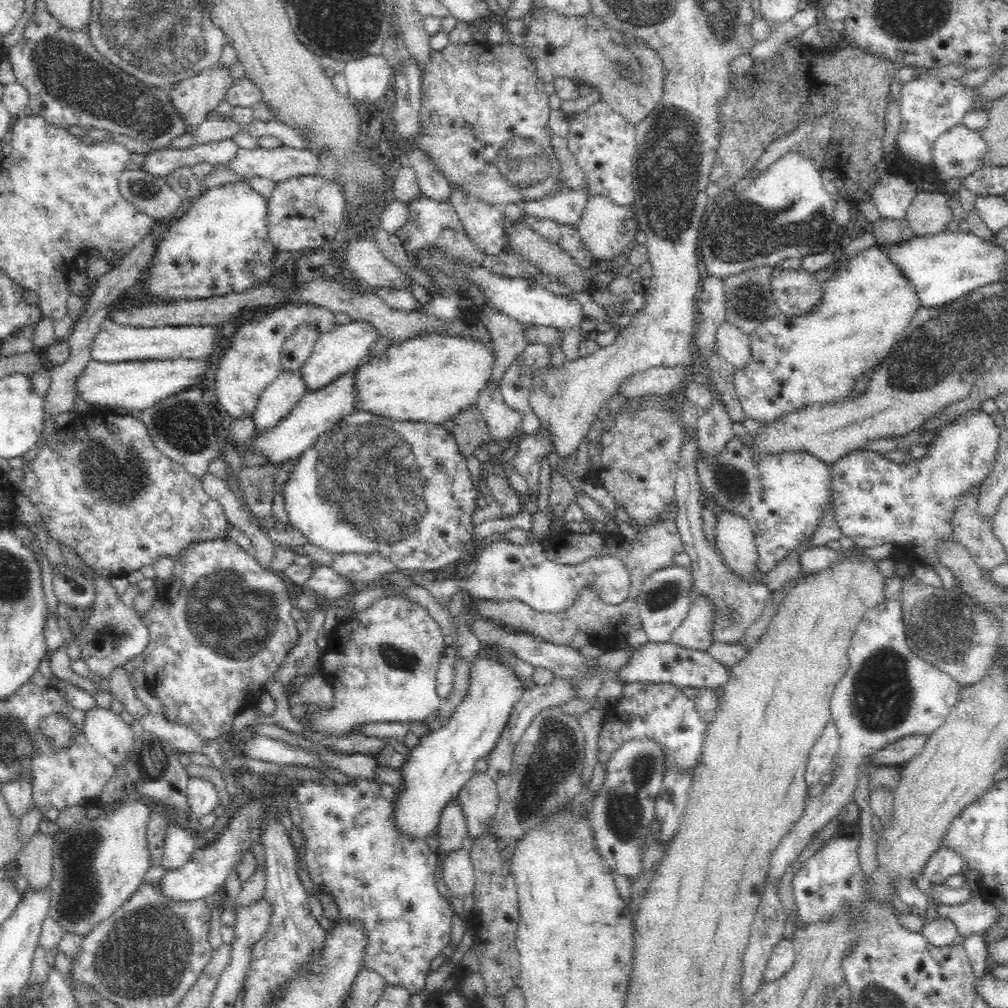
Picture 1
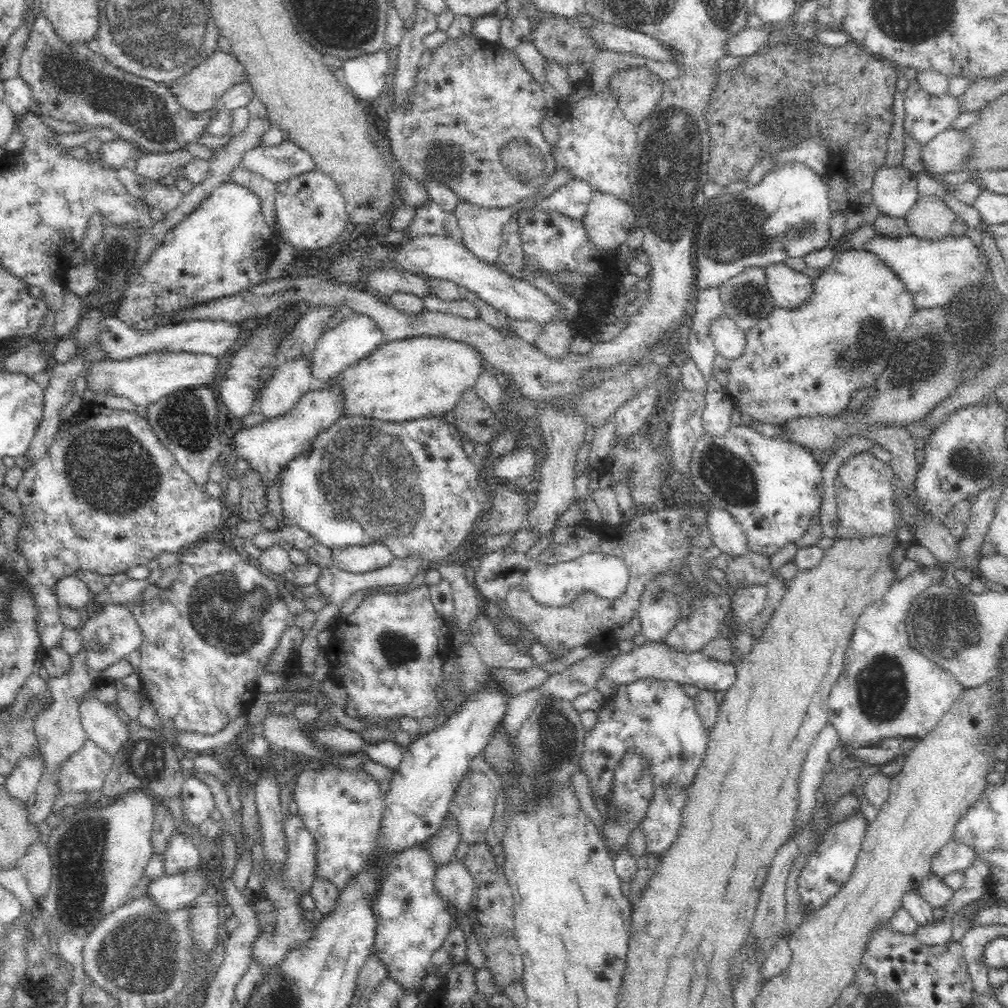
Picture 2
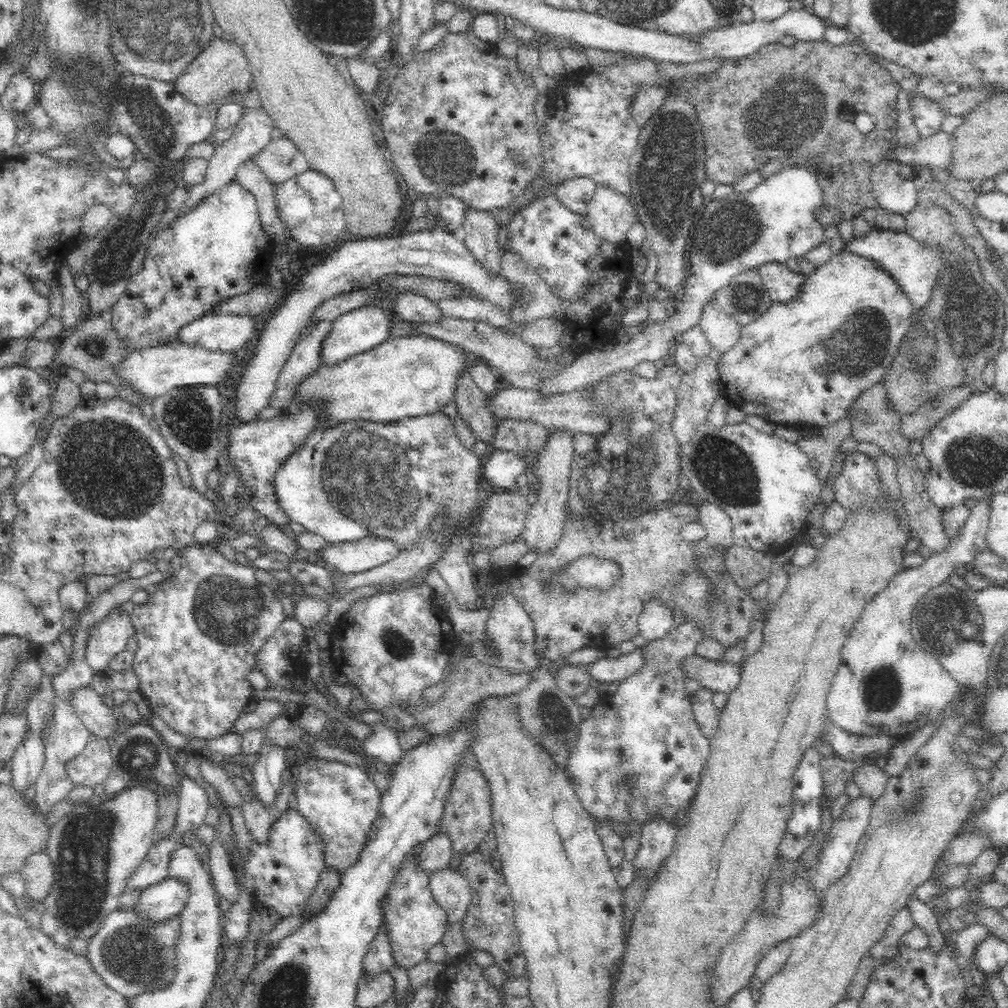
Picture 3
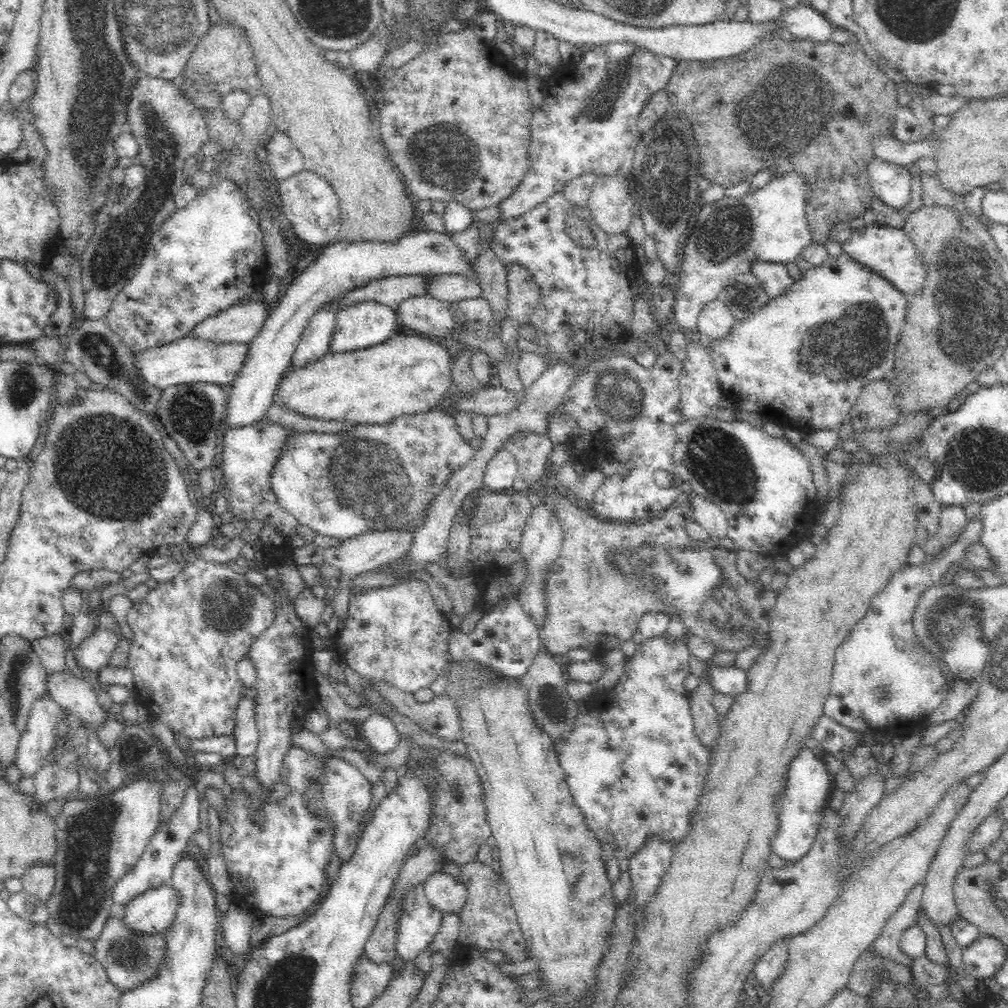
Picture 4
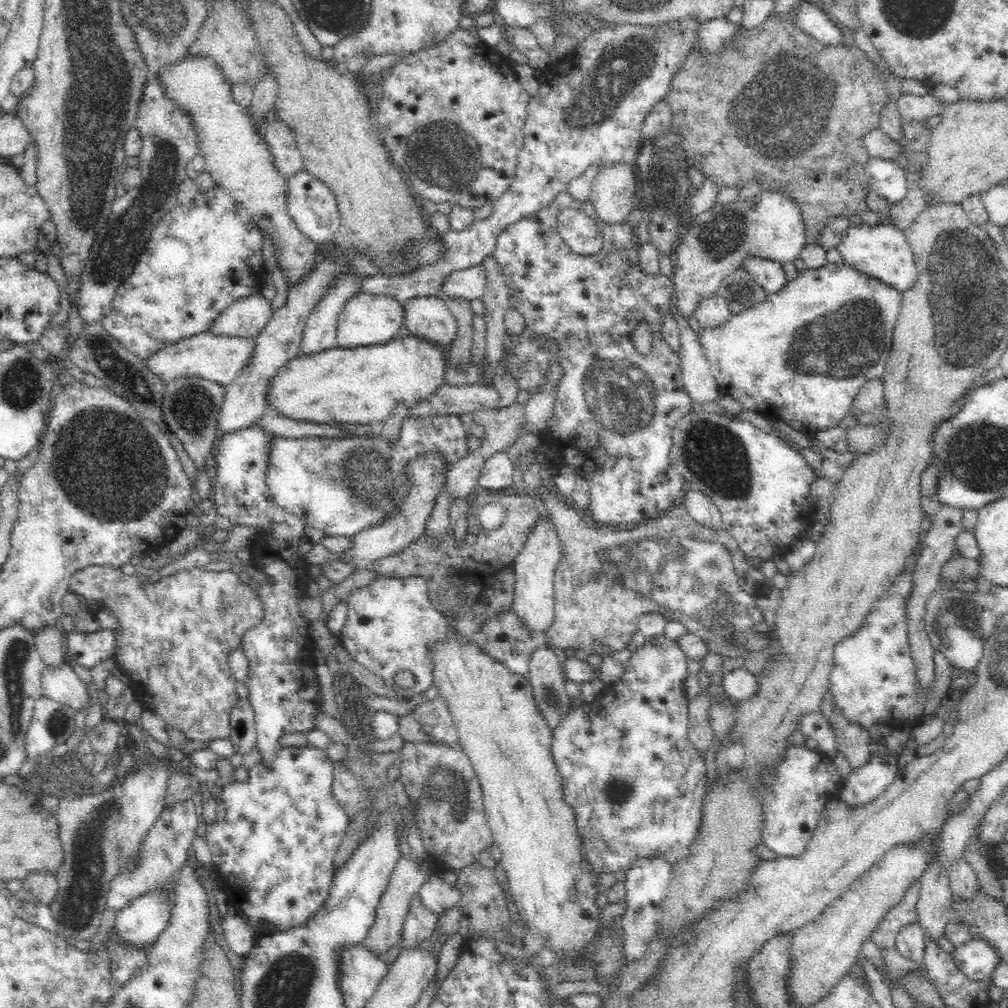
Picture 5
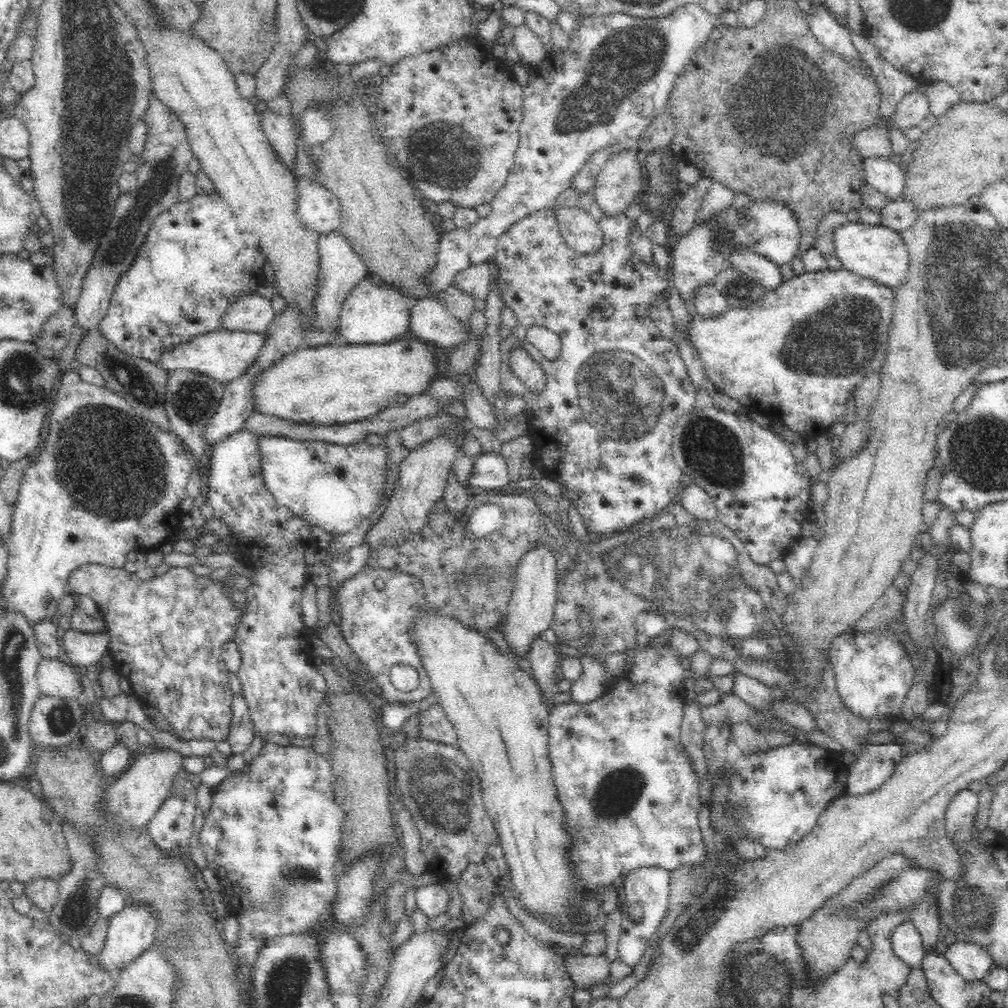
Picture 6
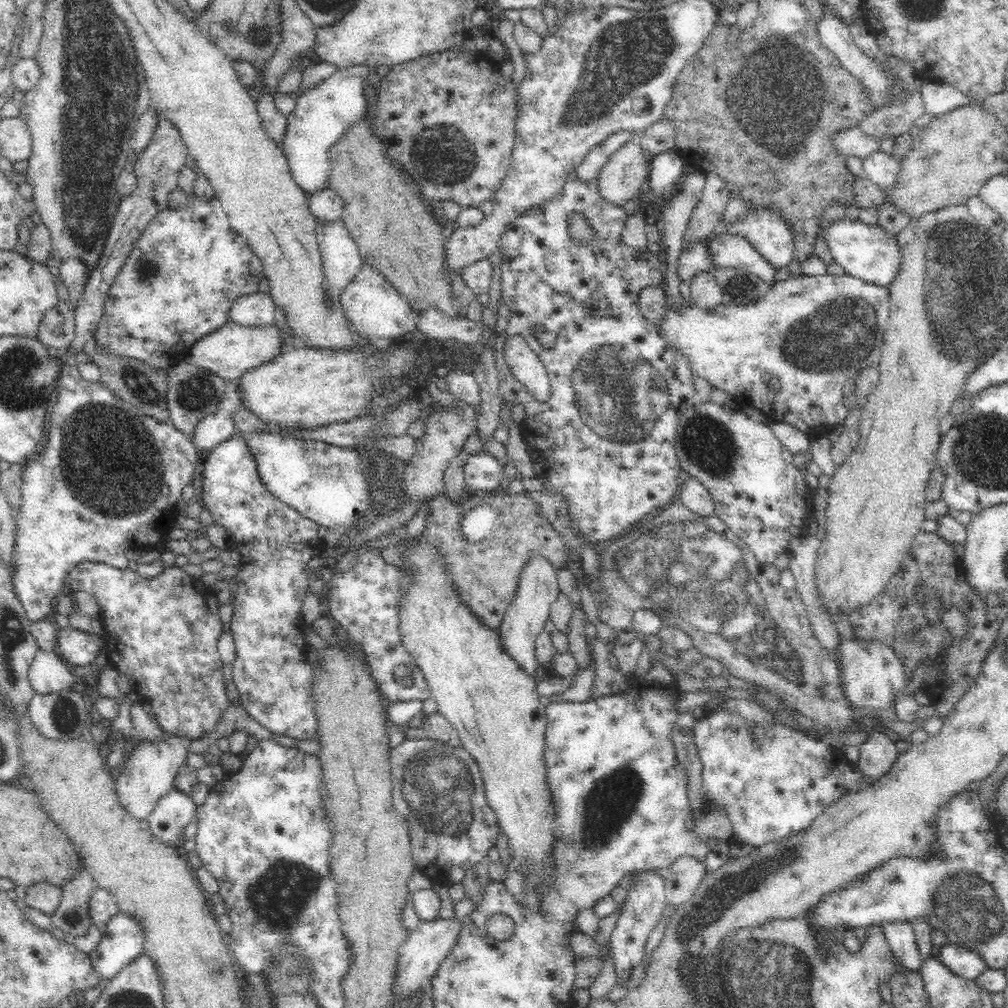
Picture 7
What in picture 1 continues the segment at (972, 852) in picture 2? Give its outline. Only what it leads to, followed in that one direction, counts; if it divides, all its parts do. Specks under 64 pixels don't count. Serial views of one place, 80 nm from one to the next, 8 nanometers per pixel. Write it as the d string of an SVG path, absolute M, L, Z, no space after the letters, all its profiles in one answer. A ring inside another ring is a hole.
M941 847L927 862L923 876L930 883L942 884L962 874L968 865L967 858L958 850Z

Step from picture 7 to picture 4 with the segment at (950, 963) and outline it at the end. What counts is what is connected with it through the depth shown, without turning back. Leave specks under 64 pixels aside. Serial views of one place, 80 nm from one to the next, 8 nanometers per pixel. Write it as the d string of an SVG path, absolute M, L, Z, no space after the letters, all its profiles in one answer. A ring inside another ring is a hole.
M982 935L962 949L962 966L966 975L976 979L991 978L1006 960L1002 941Z

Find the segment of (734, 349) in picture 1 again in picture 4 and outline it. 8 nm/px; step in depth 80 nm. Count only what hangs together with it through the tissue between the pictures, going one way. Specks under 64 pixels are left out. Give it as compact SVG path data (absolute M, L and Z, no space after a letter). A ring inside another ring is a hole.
M716 298L707 302L697 316L696 330L708 338L719 339L731 329L735 318L726 303Z

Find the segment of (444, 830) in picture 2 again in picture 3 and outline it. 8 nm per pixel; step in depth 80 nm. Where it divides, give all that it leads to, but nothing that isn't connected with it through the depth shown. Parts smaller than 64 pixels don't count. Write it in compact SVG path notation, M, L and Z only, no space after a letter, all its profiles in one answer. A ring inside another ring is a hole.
M435 834L420 845L422 850L416 857L416 867L420 871L430 874L449 866L452 858L451 844L443 834Z

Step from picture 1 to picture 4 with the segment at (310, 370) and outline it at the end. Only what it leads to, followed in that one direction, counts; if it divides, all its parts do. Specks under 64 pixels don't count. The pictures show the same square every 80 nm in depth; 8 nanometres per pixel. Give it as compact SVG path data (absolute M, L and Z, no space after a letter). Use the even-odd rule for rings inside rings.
M364 299L344 305L336 314L336 328L330 342L330 351L351 351L365 349L386 342L398 334L398 307L384 305L372 299Z

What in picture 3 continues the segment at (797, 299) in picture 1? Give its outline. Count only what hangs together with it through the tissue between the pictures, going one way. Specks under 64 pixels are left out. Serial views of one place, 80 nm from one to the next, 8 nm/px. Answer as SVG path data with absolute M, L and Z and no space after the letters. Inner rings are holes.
M766 263L755 269L772 301L791 299L804 278L803 274L794 274L786 263Z

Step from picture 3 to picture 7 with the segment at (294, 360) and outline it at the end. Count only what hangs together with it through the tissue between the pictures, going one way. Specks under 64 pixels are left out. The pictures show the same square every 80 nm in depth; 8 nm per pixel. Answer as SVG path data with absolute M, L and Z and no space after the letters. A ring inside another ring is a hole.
M316 217L317 241L324 259L326 279L330 283L330 297L338 298L347 282L362 264L358 247L344 219L320 221Z

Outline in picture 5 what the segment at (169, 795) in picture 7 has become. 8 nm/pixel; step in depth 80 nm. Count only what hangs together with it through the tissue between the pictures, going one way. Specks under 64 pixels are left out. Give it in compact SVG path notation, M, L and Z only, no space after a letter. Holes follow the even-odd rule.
M192 799L170 803L165 805L155 823L145 836L143 843L143 864L138 870L121 877L116 876L108 892L106 892L106 909L120 910L125 908L131 901L134 901L144 893L148 893L152 887L158 886L158 883L164 882L172 874L178 873L182 866L186 864L188 849L197 837L195 832L198 826L198 814L196 814L196 805Z

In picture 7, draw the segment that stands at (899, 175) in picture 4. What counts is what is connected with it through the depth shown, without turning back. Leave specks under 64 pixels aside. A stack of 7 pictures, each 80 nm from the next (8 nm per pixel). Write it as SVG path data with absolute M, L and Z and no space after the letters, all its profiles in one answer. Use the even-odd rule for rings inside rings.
M876 151L863 159L863 176L874 181L882 190L891 187L900 170L900 164L892 155Z

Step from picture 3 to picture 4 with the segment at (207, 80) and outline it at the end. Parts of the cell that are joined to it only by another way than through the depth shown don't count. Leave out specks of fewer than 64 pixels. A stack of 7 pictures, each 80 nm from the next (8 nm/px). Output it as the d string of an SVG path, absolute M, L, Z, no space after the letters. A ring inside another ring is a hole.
M220 18L218 22L212 22L208 32L199 38L194 50L190 51L184 75L193 77L196 73L204 71L208 71L214 77L218 85L218 93L222 93L222 96L226 96L229 90L235 88L246 89L251 97L260 92L262 77L258 75L258 63L252 50L250 35L241 24L237 24L237 20L231 22Z

